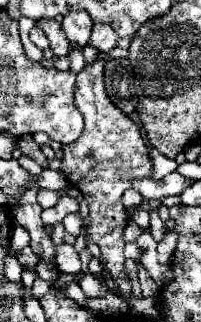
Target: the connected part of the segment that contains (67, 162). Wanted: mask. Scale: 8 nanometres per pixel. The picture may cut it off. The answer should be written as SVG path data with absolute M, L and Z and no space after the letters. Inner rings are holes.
M99 56L77 74L75 106L85 118L85 128L75 142L63 146L65 156L61 162L61 170L65 172L69 184L79 188L83 198L89 202L89 226L85 228L87 238L101 248L101 262L113 276L119 290L123 294L131 294L131 282L123 270L123 230L127 226L127 214L121 196L127 188L131 188L133 178L151 176L153 164L147 156L147 144L141 136L139 126L131 122L123 112L119 112L105 94L105 62L107 60Z

